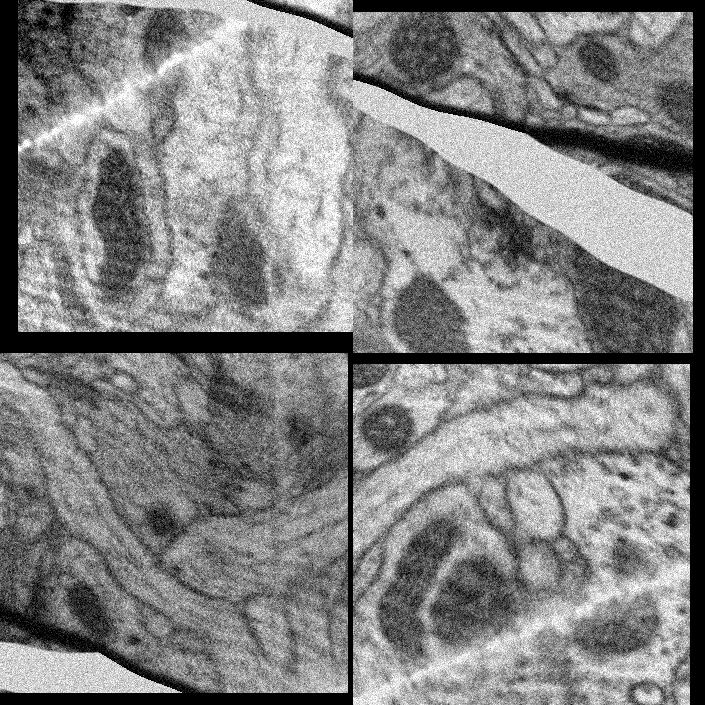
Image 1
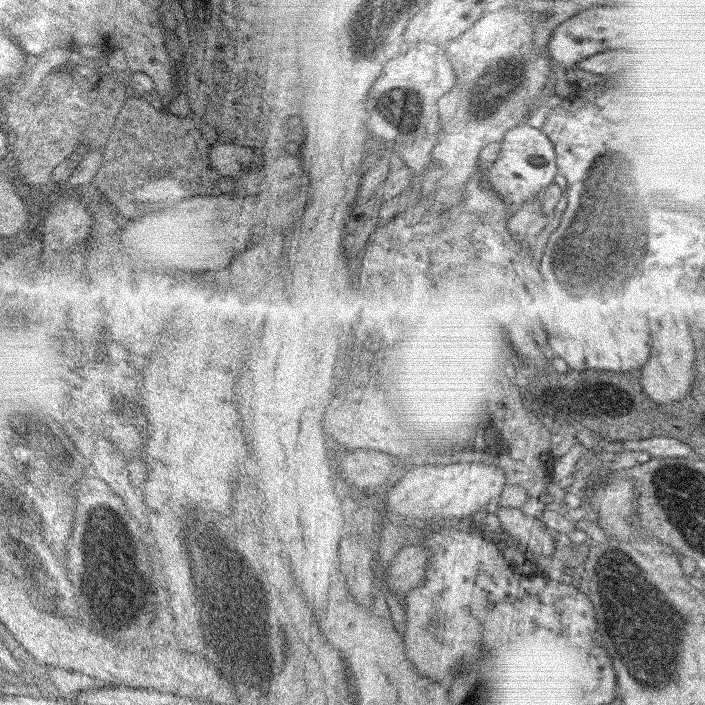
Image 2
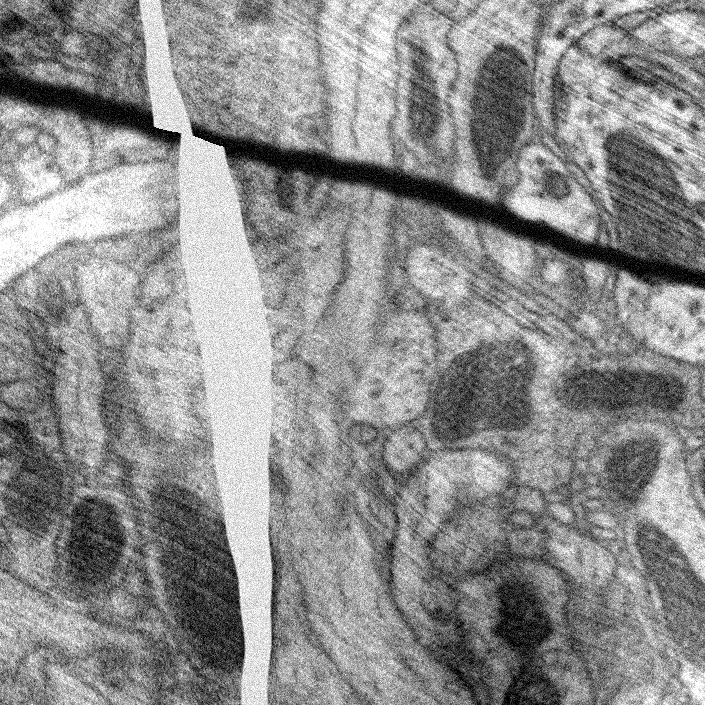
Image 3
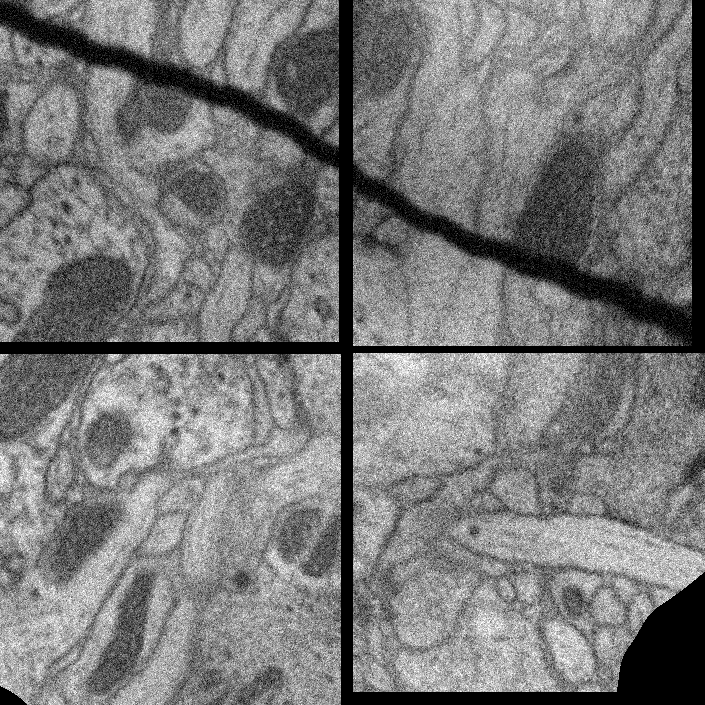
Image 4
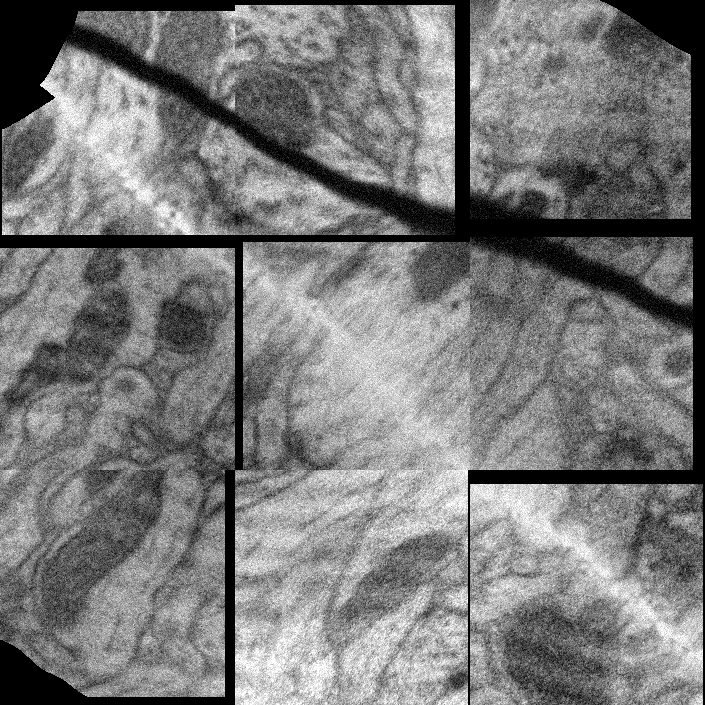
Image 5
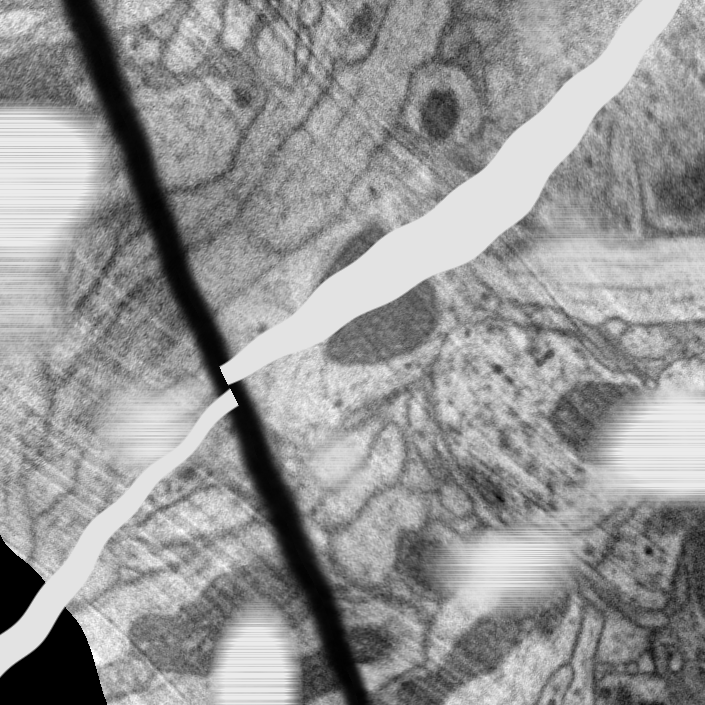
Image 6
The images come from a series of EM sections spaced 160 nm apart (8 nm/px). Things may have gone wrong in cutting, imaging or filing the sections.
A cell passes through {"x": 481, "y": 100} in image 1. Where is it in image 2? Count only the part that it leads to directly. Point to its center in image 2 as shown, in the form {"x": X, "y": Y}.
{"x": 430, "y": 494}

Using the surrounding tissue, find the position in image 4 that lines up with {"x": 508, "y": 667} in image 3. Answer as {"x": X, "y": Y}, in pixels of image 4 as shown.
{"x": 368, "y": 36}

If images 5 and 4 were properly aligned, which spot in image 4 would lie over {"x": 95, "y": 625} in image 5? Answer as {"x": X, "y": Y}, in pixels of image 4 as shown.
{"x": 459, "y": 24}

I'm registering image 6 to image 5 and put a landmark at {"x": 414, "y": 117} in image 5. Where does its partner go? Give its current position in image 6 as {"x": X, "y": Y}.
{"x": 631, "y": 316}

